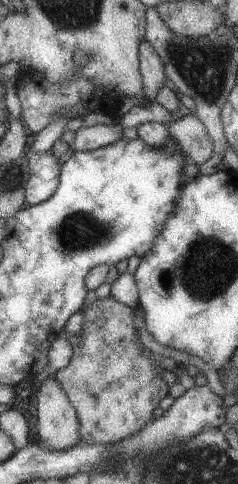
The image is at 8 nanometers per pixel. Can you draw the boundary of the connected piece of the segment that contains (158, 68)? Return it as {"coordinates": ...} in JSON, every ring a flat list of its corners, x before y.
{"coordinates":[[146,39,140,43,139,63,145,98,150,103,156,102,159,89,165,85,167,76,162,57]]}

